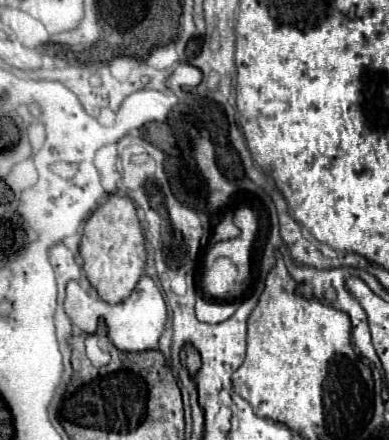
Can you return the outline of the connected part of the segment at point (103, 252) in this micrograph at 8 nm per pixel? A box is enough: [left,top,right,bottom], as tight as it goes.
[79,194,147,304]

